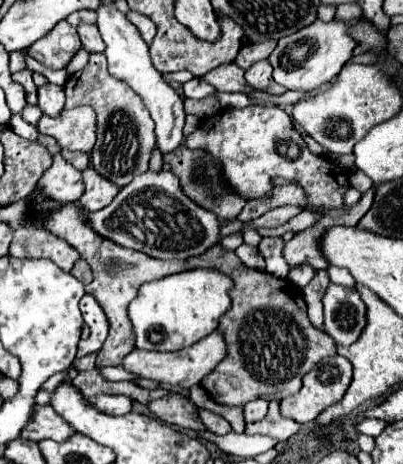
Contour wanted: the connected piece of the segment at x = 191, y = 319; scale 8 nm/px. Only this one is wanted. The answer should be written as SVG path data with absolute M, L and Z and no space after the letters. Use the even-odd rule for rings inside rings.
M194 269L194 271L184 271L176 275L168 275L158 281L144 283L138 291L138 297L128 305L128 319L132 323L132 331L136 337L136 347L146 349L146 351L178 351L184 347L194 345L202 337L210 335L214 331L214 321L220 321L220 317L230 309L230 287L234 283L228 281L224 273L218 273L214 269ZM150 331L160 331L164 339L156 345L150 341Z

